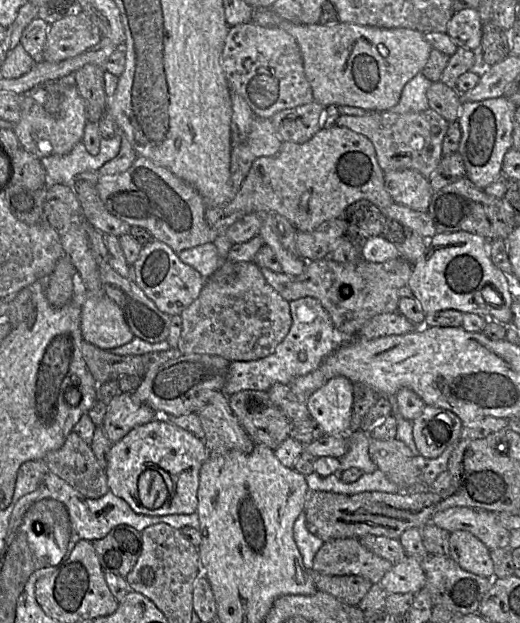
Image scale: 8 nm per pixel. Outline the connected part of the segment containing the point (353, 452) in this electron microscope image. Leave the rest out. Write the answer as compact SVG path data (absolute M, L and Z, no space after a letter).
M356 430L348 434L348 450L339 459L339 468L336 475L349 468L358 468L363 473L373 473L377 470L376 464L371 460L368 447L371 438L368 432Z

